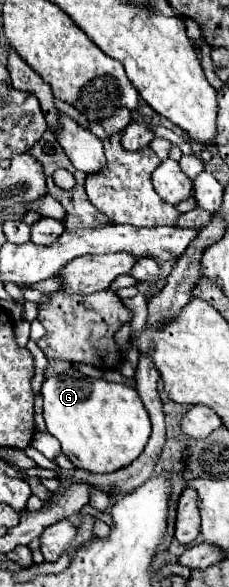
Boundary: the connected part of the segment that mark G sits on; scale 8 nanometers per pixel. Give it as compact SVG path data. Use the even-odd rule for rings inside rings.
M77 369L47 379L41 389L47 431L61 443L69 461L91 473L113 473L133 463L145 449L151 423L137 391L125 383L85 377Z

